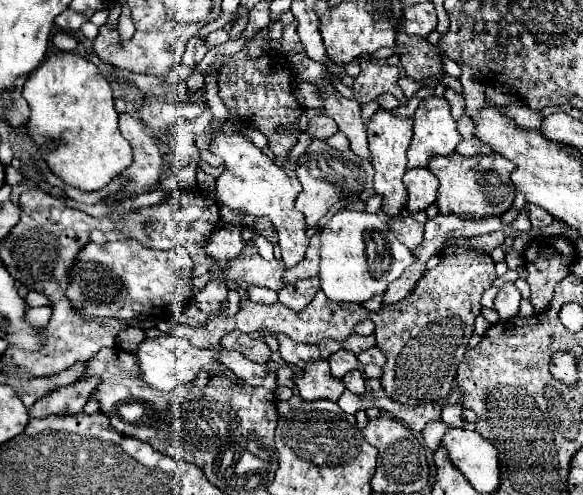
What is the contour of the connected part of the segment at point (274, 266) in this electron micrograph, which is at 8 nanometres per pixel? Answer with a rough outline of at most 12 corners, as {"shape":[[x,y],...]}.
{"shape":[[254,242],[228,260],[228,280],[280,291],[282,262],[268,262]]}

